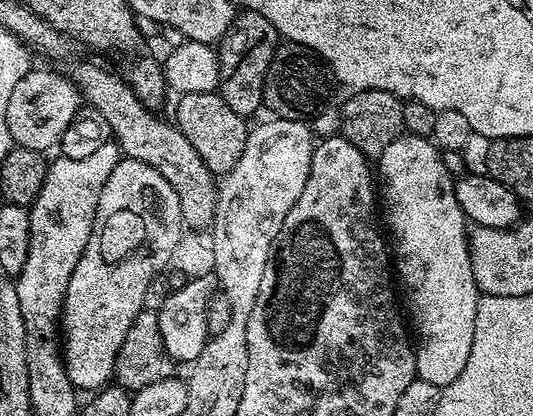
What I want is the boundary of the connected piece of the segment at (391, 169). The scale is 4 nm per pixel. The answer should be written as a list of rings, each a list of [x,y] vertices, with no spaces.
[[[402,133],[393,143],[387,145],[385,151],[379,157],[381,164],[381,178],[385,181],[385,198],[383,194],[383,202],[389,205],[389,226],[393,229],[393,238],[391,234],[391,242],[397,245],[397,254],[395,250],[395,274],[405,285],[405,294],[403,290],[403,298],[409,301],[409,310],[413,313],[413,322],[417,325],[417,334],[415,330],[415,349],[417,351],[417,377],[427,384],[435,384],[438,388],[444,388],[453,383],[459,376],[459,372],[463,372],[463,368],[467,364],[467,356],[471,356],[471,344],[475,336],[475,316],[477,315],[477,303],[479,301],[479,291],[476,286],[475,276],[472,275],[471,256],[469,255],[469,234],[467,233],[467,219],[463,208],[460,207],[459,200],[456,199],[456,188],[454,186],[454,175],[449,175],[449,170],[445,167],[445,162],[441,159],[442,151],[428,137],[420,138],[417,134]]]

